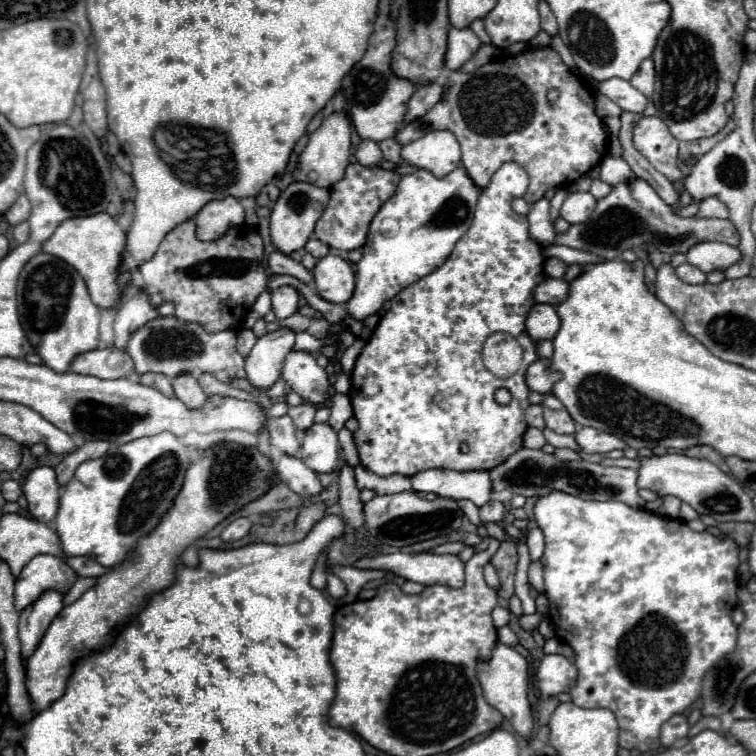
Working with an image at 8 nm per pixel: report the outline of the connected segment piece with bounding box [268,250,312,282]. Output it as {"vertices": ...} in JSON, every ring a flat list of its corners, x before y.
{"vertices":[[278,250,268,256,268,268,274,274,290,274,302,282,312,282,312,274,300,262,294,262,290,256,286,256]]}

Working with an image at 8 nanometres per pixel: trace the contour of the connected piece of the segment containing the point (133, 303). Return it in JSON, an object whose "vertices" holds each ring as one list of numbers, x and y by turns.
{"vertices":[[136,290,132,298,126,298,118,308,114,320,114,334,116,334,114,346,126,348,128,336,156,316,158,316,158,308,148,300,148,294,144,290]]}

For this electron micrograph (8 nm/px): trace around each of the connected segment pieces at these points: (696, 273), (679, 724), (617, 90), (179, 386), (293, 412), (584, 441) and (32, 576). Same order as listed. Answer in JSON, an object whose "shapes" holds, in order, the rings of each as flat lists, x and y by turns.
{"shapes":[[[680,264,676,268,676,274,680,280,688,284,704,284,706,282,706,272,700,272,700,268,692,268,692,264]],[[678,714,678,716,672,716,668,722,662,724,662,730,660,730,660,742,664,748,670,748,674,746,678,740,686,738,688,736,688,720,684,714]],[[610,78,606,82,600,82,598,92,608,96,622,110,636,112,636,114,640,114,646,108,646,104,648,104,648,98,642,92,638,92,636,88,632,88,630,82,620,80,620,78]],[[180,374,180,376,176,376,172,380,172,386,174,386,176,398,182,400,184,404,188,404,188,408,202,408,204,400,208,400,204,390,196,382,194,374]],[[300,406,288,408,288,416,294,420,294,426,298,432,306,432,314,424,314,414,316,414,316,408,300,408]],[[580,428,576,432,578,446,588,454,606,454,612,450,624,450,628,444,610,432,600,432,596,428]],[[38,554,34,556,20,572,16,580,14,604,16,610,22,612,28,604,32,604,44,590,56,588,60,592,68,592,72,582,78,576,74,570,58,556,52,554]]]}

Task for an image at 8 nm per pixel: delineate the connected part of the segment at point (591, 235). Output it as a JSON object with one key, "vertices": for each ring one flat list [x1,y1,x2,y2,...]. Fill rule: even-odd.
{"vertices":[[634,178,616,184,608,196,598,200,592,218,588,218,584,224,572,224,566,234,558,234,556,244,566,244,570,248,592,252,596,256,612,260,620,258,624,250,632,250,642,244,654,244,660,252,670,254,670,246,682,246,686,244,686,238,718,240,730,246,738,244,738,232,730,220,680,218,678,214,672,212,672,206,668,206,646,180],[688,224,700,224,700,226,688,226],[704,230,708,232,714,230,714,234,702,234]]}

